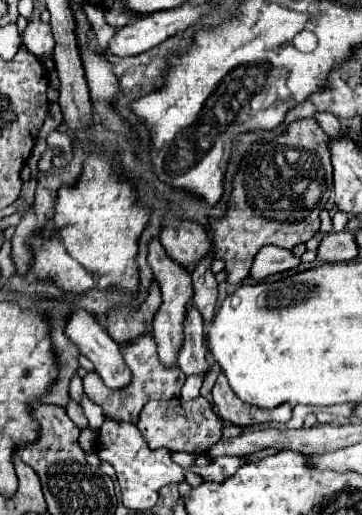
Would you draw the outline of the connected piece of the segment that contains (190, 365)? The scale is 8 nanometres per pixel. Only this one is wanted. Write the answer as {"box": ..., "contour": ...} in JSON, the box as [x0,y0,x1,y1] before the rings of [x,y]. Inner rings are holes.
{"box":[179,307,211,377],"contour":[[[189,307],[187,321],[185,321],[185,341],[183,349],[179,353],[179,369],[191,377],[191,375],[207,375],[211,371],[211,363],[207,359],[205,341],[203,341],[203,319],[201,313],[195,307]]]}

